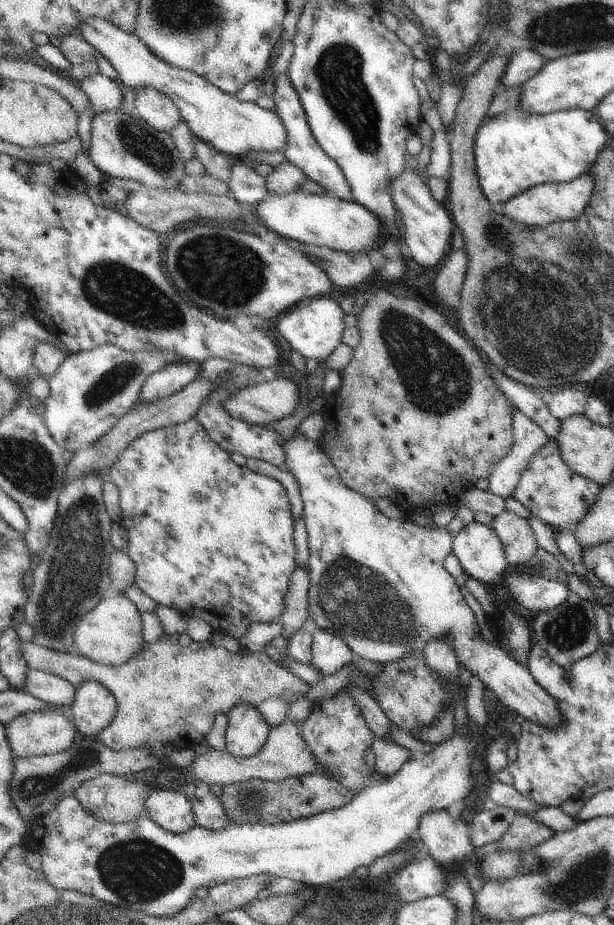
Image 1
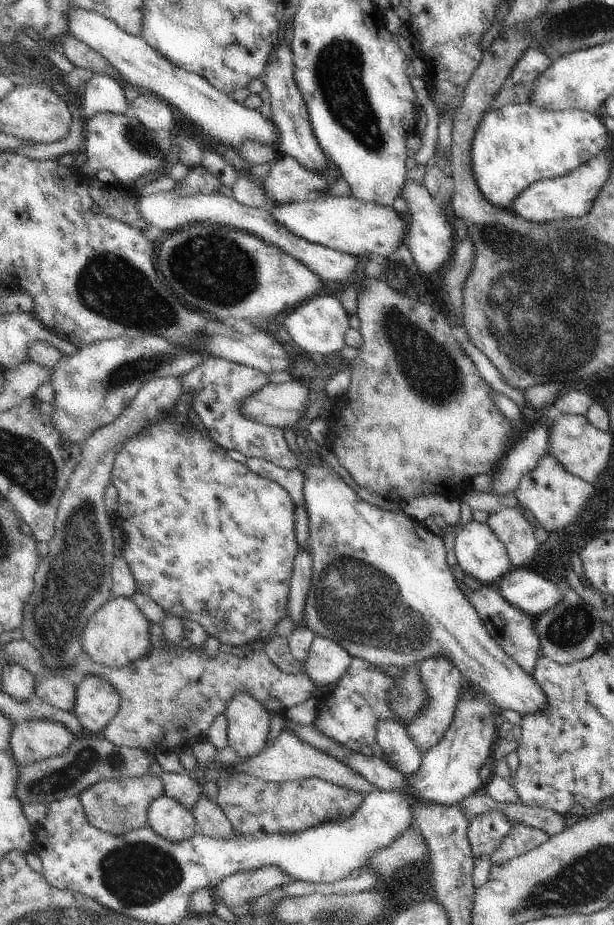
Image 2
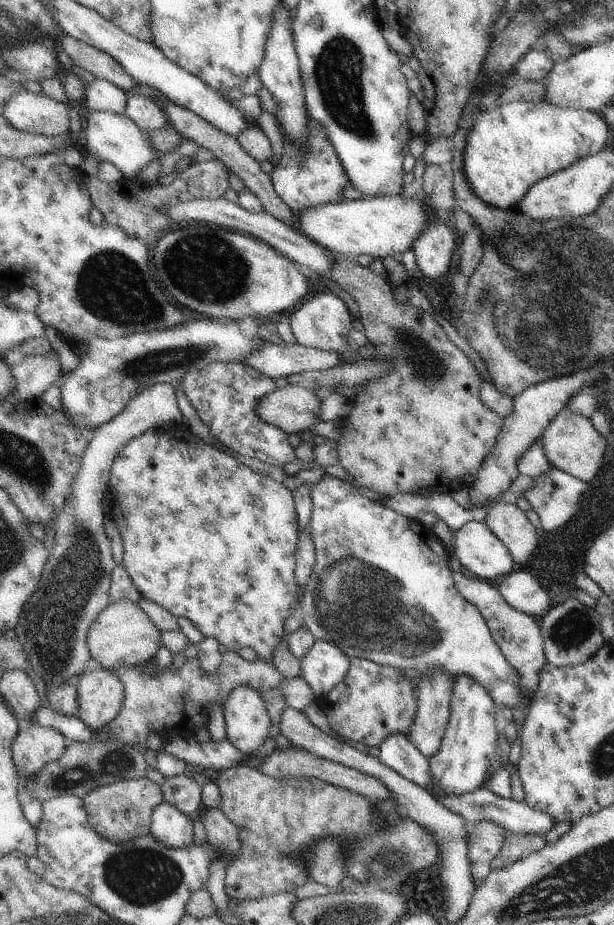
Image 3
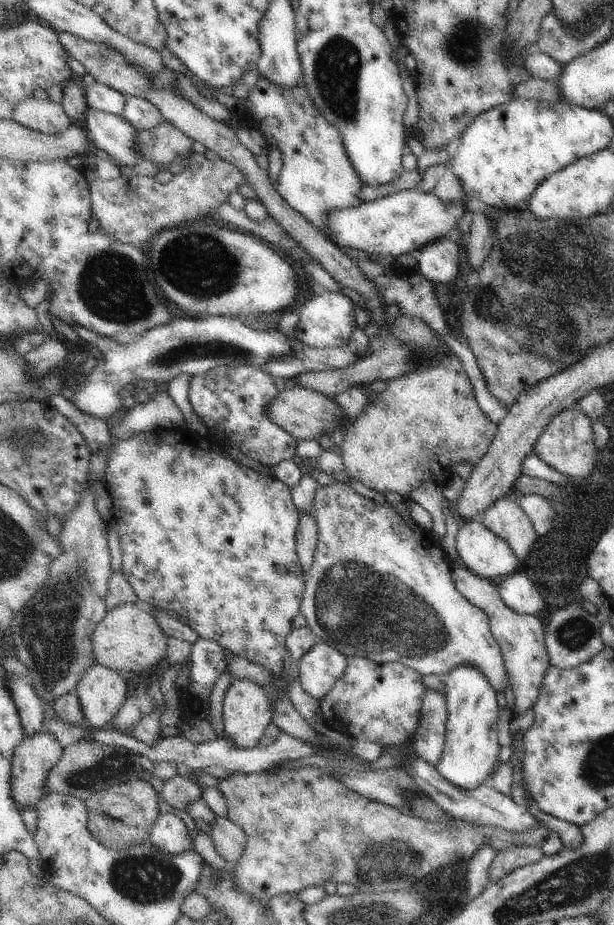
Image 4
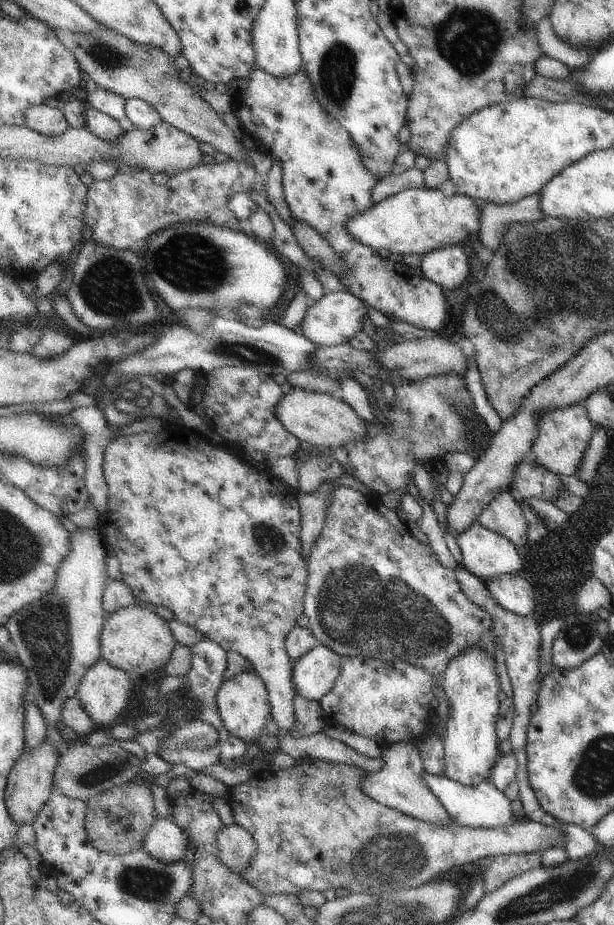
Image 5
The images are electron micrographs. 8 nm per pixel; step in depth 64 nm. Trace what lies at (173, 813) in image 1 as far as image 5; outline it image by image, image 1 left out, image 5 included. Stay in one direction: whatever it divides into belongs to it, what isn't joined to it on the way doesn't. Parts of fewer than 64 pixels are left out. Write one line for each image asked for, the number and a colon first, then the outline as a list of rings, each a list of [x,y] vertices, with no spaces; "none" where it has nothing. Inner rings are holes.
2: [[[161,796],[153,802],[149,810],[149,826],[153,826],[155,834],[173,844],[191,840],[191,836],[195,836],[197,832],[197,822],[193,814],[167,796]]]
3: [[[161,802],[153,810],[153,838],[167,848],[181,850],[193,842],[193,828],[189,818],[171,804]]]
4: [[[161,814],[153,822],[153,834],[149,838],[155,850],[161,850],[171,856],[179,856],[191,848],[191,838],[187,836],[185,824],[177,814]]]
5: [[[157,818],[143,846],[143,850],[147,850],[147,854],[161,864],[179,864],[185,856],[185,848],[185,834],[171,818]]]

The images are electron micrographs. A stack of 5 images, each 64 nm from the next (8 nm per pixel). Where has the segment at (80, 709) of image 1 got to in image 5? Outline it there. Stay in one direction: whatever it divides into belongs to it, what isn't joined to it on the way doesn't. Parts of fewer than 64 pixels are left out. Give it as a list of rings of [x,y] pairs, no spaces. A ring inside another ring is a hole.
[[[99,660],[83,678],[79,696],[85,704],[85,710],[93,716],[93,720],[99,724],[101,730],[109,730],[115,726],[113,722],[125,714],[125,710],[133,704],[131,702],[131,692],[133,692],[133,680],[127,676],[127,670],[121,670],[113,666],[109,660]]]

